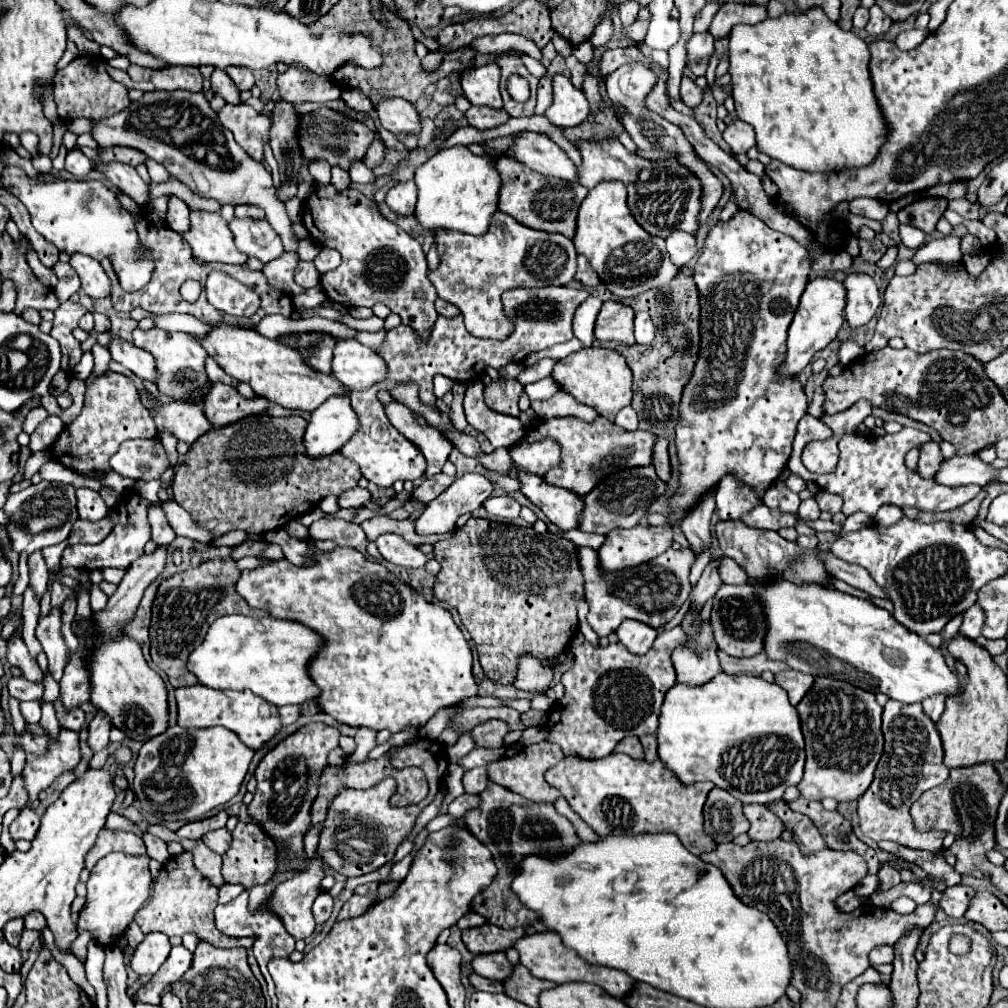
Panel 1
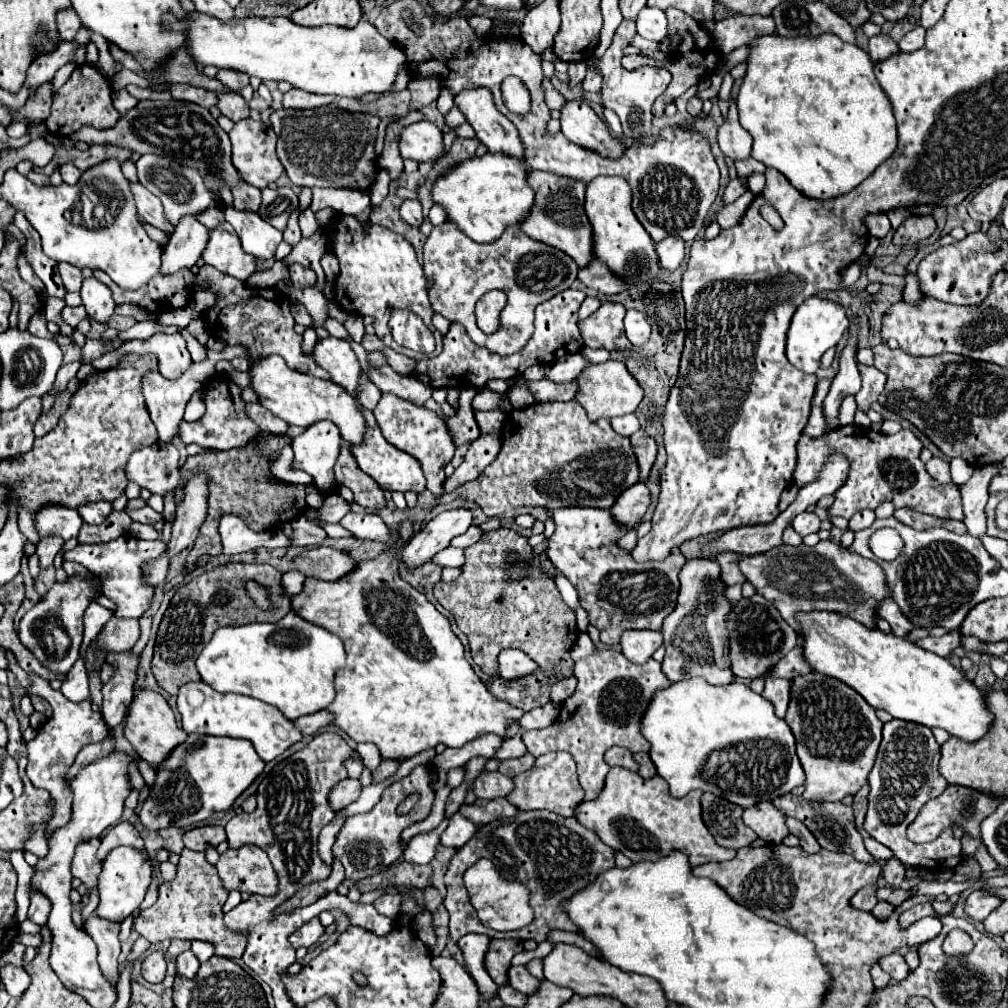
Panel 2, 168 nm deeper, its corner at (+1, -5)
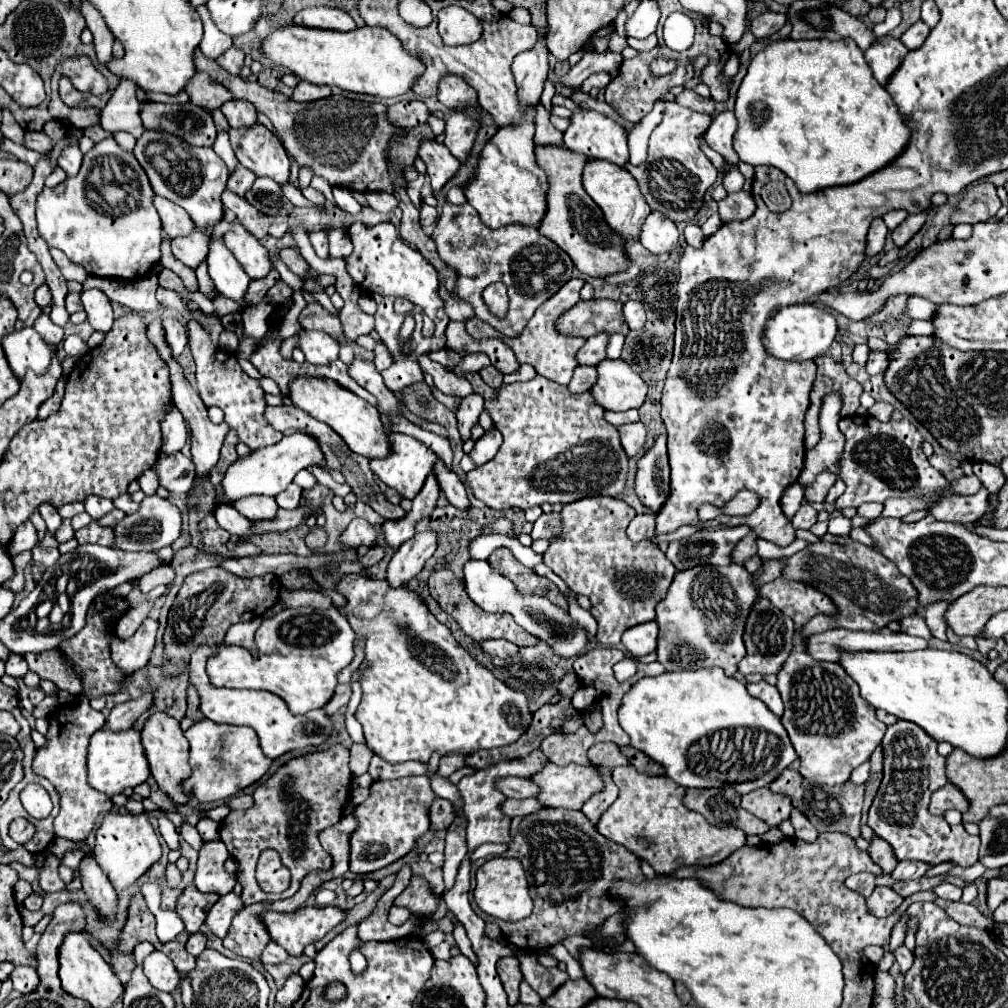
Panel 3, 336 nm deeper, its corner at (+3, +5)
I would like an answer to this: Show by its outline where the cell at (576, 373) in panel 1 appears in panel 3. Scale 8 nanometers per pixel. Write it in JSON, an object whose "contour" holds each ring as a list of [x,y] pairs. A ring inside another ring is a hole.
{"contour":[[[608,360],[596,366],[598,382],[590,390],[596,402],[604,410],[624,412],[630,408],[640,408],[646,400],[648,386],[646,382],[632,372],[624,360]]]}

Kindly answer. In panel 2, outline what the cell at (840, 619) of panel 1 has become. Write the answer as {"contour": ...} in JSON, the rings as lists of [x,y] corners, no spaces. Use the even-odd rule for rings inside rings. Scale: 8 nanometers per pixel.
{"contour":[[[798,612],[798,626],[802,628],[802,636],[798,636],[798,640],[808,666],[824,676],[848,684],[862,698],[866,698],[872,708],[884,708],[894,718],[918,722],[928,728],[940,726],[948,734],[962,740],[978,740],[990,728],[992,714],[986,710],[982,692],[946,658],[934,652],[926,652],[924,648],[918,648],[918,644],[906,638],[898,638],[892,632],[886,634],[878,628],[866,628],[864,624],[858,624],[856,620],[838,612]]]}

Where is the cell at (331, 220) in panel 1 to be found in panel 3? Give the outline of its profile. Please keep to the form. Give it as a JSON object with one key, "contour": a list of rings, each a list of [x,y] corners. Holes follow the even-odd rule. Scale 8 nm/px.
{"contour":[[[356,222],[348,228],[350,240],[354,244],[354,252],[346,258],[346,268],[348,274],[354,278],[354,282],[360,288],[368,288],[368,294],[376,300],[378,304],[378,314],[374,314],[376,318],[376,332],[380,334],[382,342],[390,348],[392,354],[400,354],[398,352],[398,340],[396,340],[396,330],[390,330],[392,322],[394,322],[394,298],[402,296],[408,298],[410,302],[414,302],[416,306],[420,306],[424,310],[426,316],[430,316],[436,324],[434,336],[432,336],[432,344],[430,340],[422,340],[420,342],[420,350],[414,352],[412,356],[420,356],[420,354],[428,354],[430,346],[432,350],[442,350],[446,344],[446,336],[444,330],[450,322],[450,318],[444,312],[444,302],[438,296],[438,272],[434,270],[434,266],[430,262],[426,262],[426,258],[412,246],[408,246],[406,242],[402,242],[402,238],[398,236],[398,230],[392,224],[378,224],[372,228],[366,228],[364,224]]]}

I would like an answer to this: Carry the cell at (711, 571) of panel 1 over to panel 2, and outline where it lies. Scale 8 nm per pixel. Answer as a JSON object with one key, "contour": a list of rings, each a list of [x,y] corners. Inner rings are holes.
{"contour":[[[724,552],[724,554],[718,554],[716,560],[718,560],[718,564],[720,564],[722,584],[732,586],[732,584],[744,584],[744,582],[746,582],[746,578],[742,576],[742,572],[740,572],[740,568],[738,568],[738,564],[736,564],[738,560],[736,560],[734,554]]]}

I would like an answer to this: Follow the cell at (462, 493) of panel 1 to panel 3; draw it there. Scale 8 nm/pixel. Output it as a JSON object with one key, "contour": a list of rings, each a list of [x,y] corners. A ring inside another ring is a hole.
{"contour":[[[422,532],[406,540],[396,550],[396,554],[388,564],[386,582],[392,588],[406,586],[424,568],[424,562],[434,554],[434,550],[436,550],[436,534],[432,532]]]}

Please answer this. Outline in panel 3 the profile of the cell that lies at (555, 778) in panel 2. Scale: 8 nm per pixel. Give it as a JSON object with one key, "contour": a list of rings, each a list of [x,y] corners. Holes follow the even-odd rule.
{"contour":[[[548,762],[542,772],[532,778],[540,786],[538,800],[550,808],[580,810],[584,802],[604,790],[600,772],[592,766],[568,764],[564,768]]]}

